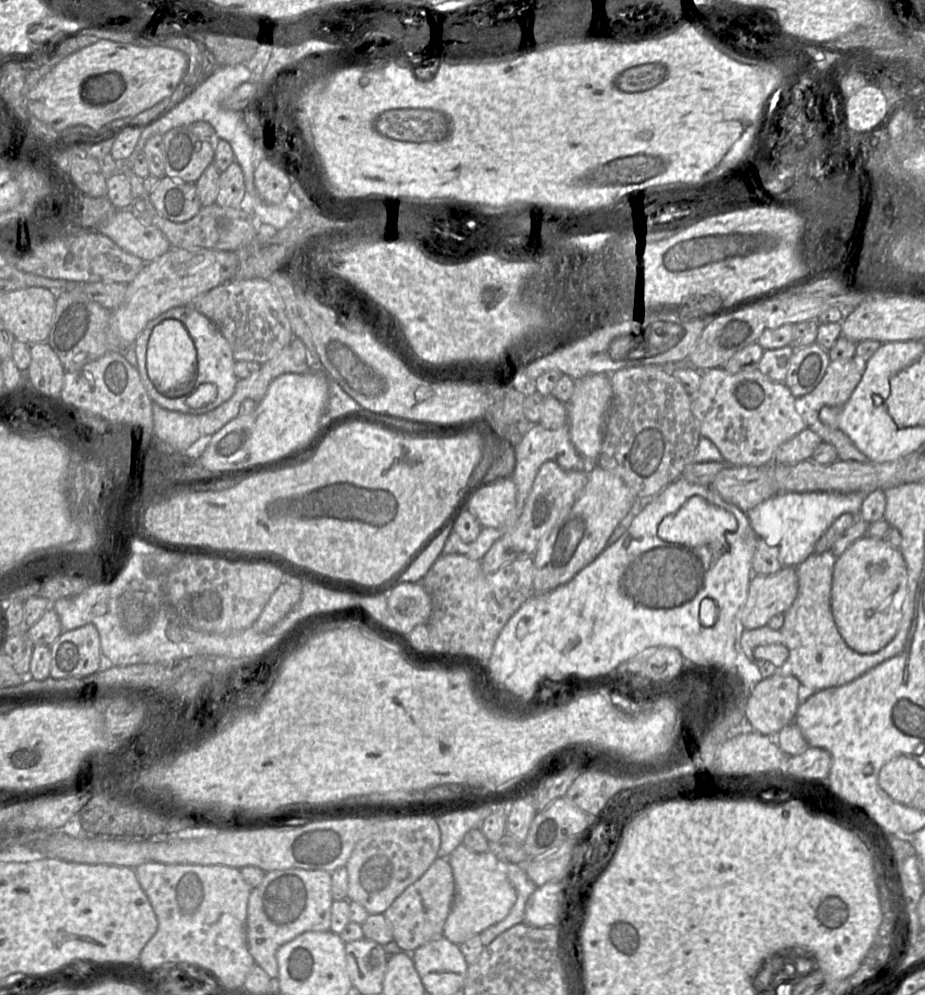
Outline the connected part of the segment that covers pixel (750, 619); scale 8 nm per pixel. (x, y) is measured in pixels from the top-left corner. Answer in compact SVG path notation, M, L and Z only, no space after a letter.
M783 566L778 572L754 574L748 596L739 612L739 623L746 630L765 626L778 613L793 604L798 593L798 578L793 566Z

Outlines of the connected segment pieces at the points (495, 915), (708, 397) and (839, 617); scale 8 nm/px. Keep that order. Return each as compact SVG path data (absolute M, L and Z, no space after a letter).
M461 843L448 856L448 862L453 872L455 895L443 927L443 936L460 945L502 921L515 904L517 893L504 873L500 861L490 851L477 853Z
M723 367L711 368L702 372L701 384L695 395L692 395L692 412L698 424L699 433L702 437L711 440L718 448L722 455L723 462L730 466L750 466L750 467L763 467L773 463L773 456L776 449L787 440L793 438L801 431L807 428L806 422L802 415L796 409L796 398L791 394L785 383L776 383L766 378L758 368L750 368L740 371L735 374L726 372Z
M865 535L854 541L836 558L831 608L838 631L851 649L861 654L875 653L894 638L903 617L902 608L907 596L907 582L907 567L900 550L889 545L883 538Z

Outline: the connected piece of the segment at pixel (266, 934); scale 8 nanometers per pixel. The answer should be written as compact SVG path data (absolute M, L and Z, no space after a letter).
M290 868L265 872L260 885L253 888L247 905L246 943L256 965L262 968L269 977L278 977L276 952L280 946L308 931L330 931L331 906L331 873L323 870L305 870Z

